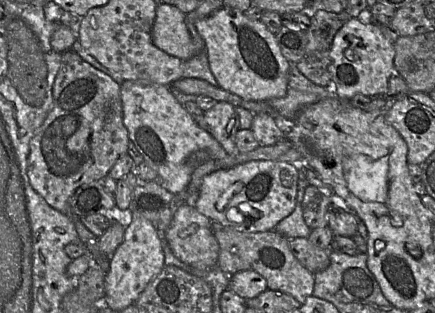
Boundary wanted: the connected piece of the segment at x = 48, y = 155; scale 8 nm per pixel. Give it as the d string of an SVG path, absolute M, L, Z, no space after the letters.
M73 50L66 51L62 54L61 57L61 64L56 75L54 84L53 84L53 104L52 107L47 114L43 124L39 128L36 135L31 139L29 145L29 154L28 154L28 166L27 166L27 176L30 181L31 186L33 189L54 209L60 211L61 213L65 214L66 216L70 217L72 222L75 225L77 230L79 239L84 244L88 255L90 255L90 268L101 268L105 272L109 271L111 256L106 255L100 250L99 241L100 238L93 235L84 225L80 219L80 216L75 215L70 208L69 199L74 193L74 191L86 184L88 182L93 181L102 181L109 173L112 166L115 162L123 155L128 153L128 144L130 142L128 131L123 124L123 109L122 109L122 101L120 95L120 84L116 83L112 78L107 76L106 74L100 72L99 70L95 69L93 66L85 62L76 52Z

